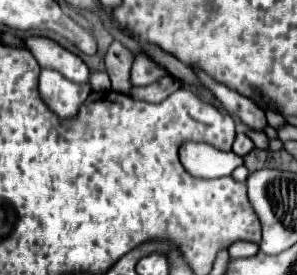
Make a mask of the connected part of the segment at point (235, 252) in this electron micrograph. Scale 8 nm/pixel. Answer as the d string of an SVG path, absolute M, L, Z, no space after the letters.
M235 242L229 248L231 258L249 258L249 256L255 256L257 252L259 252L259 246L253 242Z

